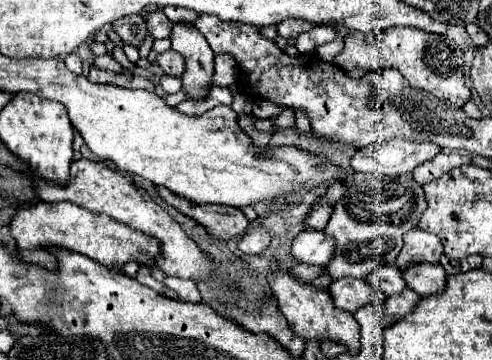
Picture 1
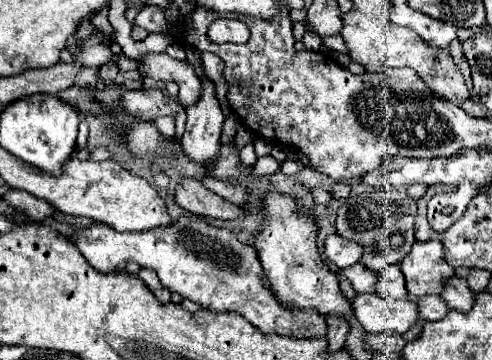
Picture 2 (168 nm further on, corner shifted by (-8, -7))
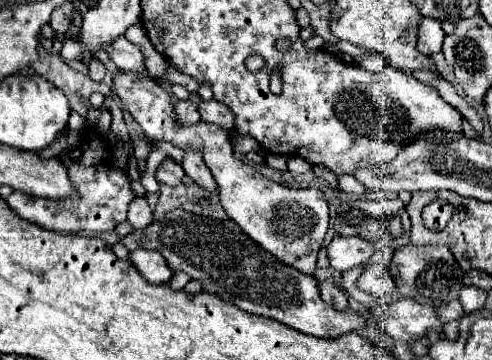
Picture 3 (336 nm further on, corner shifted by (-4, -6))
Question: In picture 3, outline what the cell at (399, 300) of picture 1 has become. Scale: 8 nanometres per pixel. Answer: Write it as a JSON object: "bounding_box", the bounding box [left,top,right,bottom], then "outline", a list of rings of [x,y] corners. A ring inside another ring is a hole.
{"bounding_box":[438,301,464,323],"outline":[[[452,301],[452,303],[442,305],[438,309],[438,315],[440,315],[440,319],[444,319],[448,323],[448,321],[454,321],[454,319],[460,319],[464,315],[464,309],[462,309],[462,305],[458,301]]]}

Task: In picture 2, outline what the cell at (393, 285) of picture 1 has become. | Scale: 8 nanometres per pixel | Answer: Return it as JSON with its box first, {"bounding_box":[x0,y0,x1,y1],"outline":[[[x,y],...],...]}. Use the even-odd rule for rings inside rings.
{"bounding_box":[376,264,408,298],"outline":[[[390,264],[388,268],[384,268],[384,272],[378,276],[376,292],[380,296],[388,296],[388,298],[406,298],[408,296],[404,274],[398,264]]]}

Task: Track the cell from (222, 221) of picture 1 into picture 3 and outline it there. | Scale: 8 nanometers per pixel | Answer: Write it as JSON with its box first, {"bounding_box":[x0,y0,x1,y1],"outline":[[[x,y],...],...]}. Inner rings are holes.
{"bounding_box":[156,157,184,185],"outline":[[[166,157],[162,163],[160,163],[160,167],[156,169],[156,179],[160,181],[160,183],[166,183],[166,185],[178,185],[180,181],[182,181],[182,177],[184,177],[184,169],[182,169],[182,165],[178,165],[172,157]]]}

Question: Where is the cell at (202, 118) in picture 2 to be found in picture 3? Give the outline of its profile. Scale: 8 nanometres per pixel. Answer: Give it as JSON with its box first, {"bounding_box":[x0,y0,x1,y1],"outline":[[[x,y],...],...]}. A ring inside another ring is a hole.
{"bounding_box":[182,151,218,193],"outline":[[[184,151],[184,159],[182,159],[182,167],[186,171],[186,175],[198,183],[202,189],[214,193],[218,187],[216,187],[216,181],[212,179],[212,173],[208,171],[202,155],[198,155],[198,151]]]}

